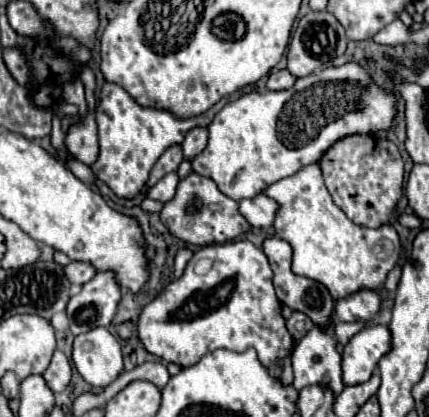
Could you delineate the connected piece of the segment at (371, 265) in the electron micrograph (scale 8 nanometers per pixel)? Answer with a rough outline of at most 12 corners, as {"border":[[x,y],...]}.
{"border":[[318,164],[270,184],[294,274],[334,300],[380,290],[400,258],[332,202]]}

